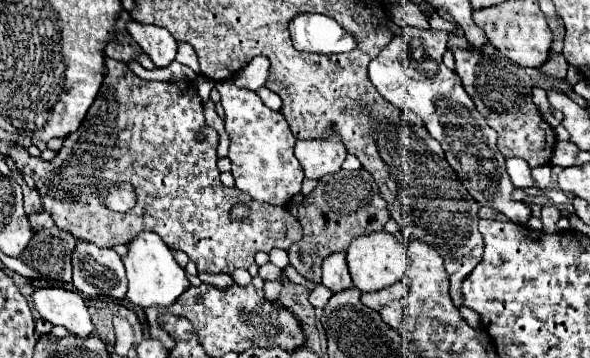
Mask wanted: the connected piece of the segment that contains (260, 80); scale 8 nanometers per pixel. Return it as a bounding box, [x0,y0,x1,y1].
[234,57,270,89]

